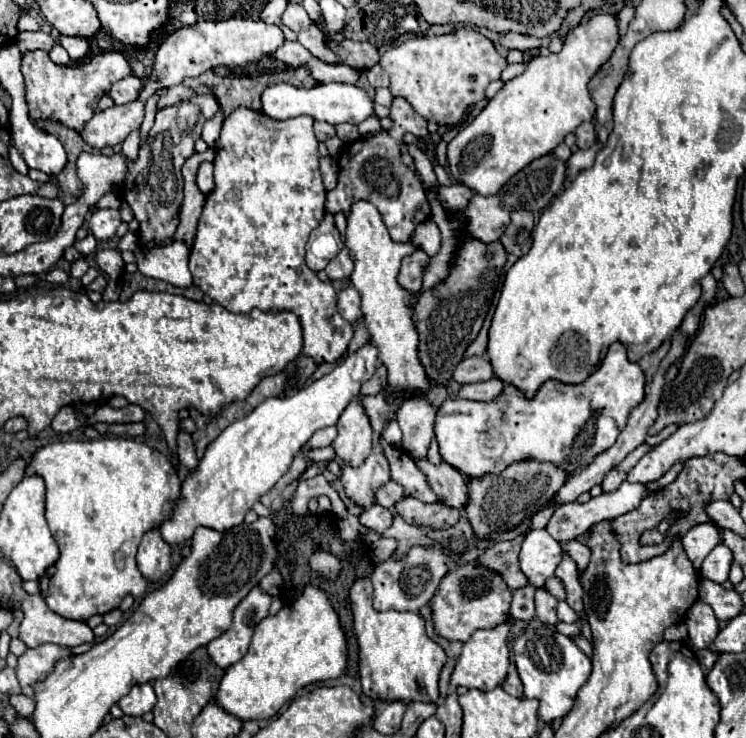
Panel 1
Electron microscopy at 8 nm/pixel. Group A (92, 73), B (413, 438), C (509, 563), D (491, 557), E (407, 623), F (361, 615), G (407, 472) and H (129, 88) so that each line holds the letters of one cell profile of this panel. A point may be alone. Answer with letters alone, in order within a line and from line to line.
A
B
C D
E F
G
H

